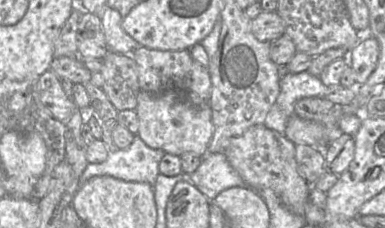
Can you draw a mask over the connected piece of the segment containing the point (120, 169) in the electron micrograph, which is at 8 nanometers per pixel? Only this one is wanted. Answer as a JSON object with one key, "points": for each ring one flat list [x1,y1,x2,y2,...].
{"points":[[136,134,132,144,127,149,109,152,107,159,100,164,88,163,79,177,79,187,96,176,110,176,128,182,144,182,154,187,157,176,160,174,159,163,164,155,163,150,148,147]]}

